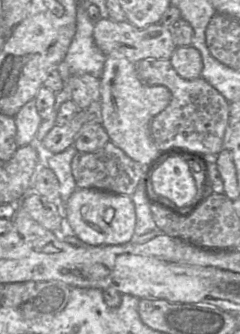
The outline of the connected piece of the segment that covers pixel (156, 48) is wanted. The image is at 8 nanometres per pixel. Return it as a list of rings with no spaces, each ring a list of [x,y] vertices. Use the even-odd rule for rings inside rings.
[[[99,19],[94,23],[93,37],[96,45],[106,56],[124,57],[133,63],[146,58],[170,59],[176,45],[168,27],[159,23],[145,28],[138,28],[128,22],[117,22],[112,19]]]

